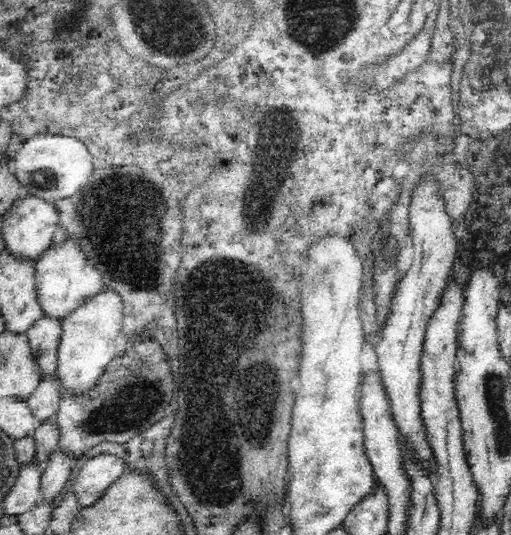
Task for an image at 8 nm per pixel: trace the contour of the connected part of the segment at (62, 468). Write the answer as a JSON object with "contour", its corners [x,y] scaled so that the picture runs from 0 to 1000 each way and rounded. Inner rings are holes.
{"contour":[[[119,839],[108,841],[92,858],[78,899],[78,936],[104,936],[123,912],[137,903],[135,888],[145,869],[141,847]]]}

